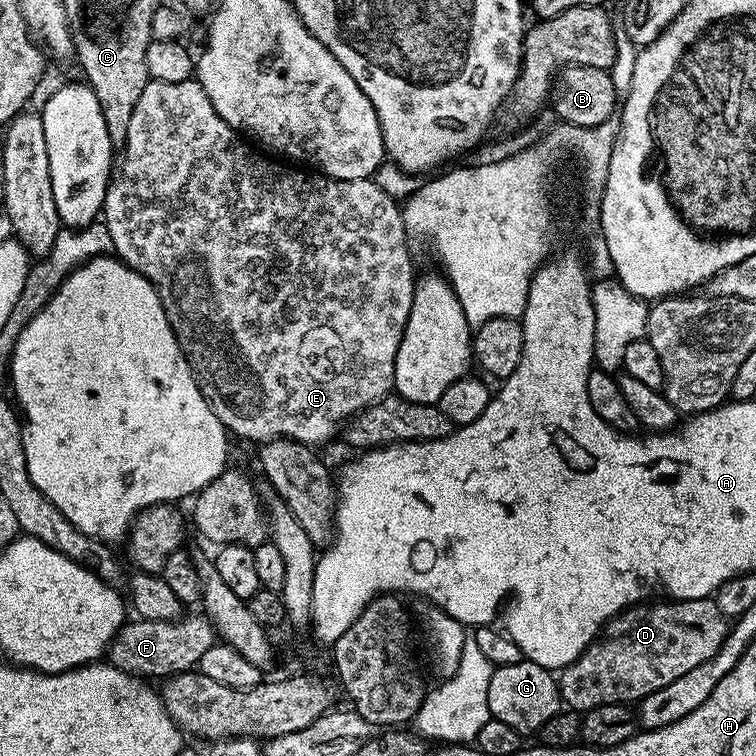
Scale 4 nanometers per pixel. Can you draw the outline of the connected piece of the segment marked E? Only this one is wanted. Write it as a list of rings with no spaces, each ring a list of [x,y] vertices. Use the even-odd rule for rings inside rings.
[[[193,78],[186,82],[149,80],[146,90],[142,90],[142,94],[138,97],[138,102],[134,105],[134,114],[130,117],[130,128],[126,130],[126,138],[118,152],[118,163],[115,165],[108,182],[102,209],[103,220],[104,228],[108,231],[109,238],[112,239],[113,249],[111,248],[111,251],[119,259],[123,260],[128,267],[145,276],[154,286],[154,290],[162,302],[162,310],[166,310],[166,322],[170,322],[170,330],[174,330],[174,338],[178,338],[178,346],[182,350],[190,370],[196,376],[196,381],[206,398],[206,402],[233,437],[241,436],[244,440],[256,440],[255,442],[297,440],[299,444],[321,446],[320,444],[326,443],[339,430],[340,423],[343,420],[345,422],[351,421],[353,417],[363,412],[365,408],[370,407],[371,404],[379,404],[385,396],[393,391],[394,362],[398,358],[398,346],[402,342],[402,334],[406,330],[406,322],[410,318],[410,306],[414,298],[417,277],[415,275],[412,276],[412,252],[408,249],[410,237],[404,229],[404,213],[401,205],[397,201],[391,200],[386,194],[382,194],[382,190],[378,190],[375,179],[339,180],[338,178],[321,176],[315,170],[305,170],[300,166],[289,166],[287,163],[277,162],[275,159],[257,151],[241,133],[237,132],[235,128],[232,128],[220,117],[218,110],[214,110],[206,90],[200,85],[199,79]]]

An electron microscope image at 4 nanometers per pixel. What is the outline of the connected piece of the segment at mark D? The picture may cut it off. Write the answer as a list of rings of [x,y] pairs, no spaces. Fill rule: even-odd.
[[[712,598],[634,604],[613,616],[577,660],[559,669],[560,699],[581,714],[603,704],[635,705],[654,690],[670,686],[674,678],[690,674],[694,666],[710,662],[728,637],[729,627]]]

